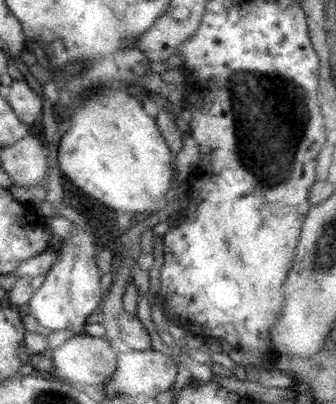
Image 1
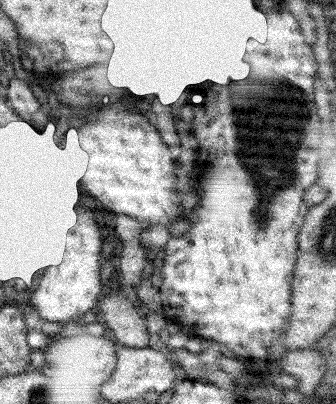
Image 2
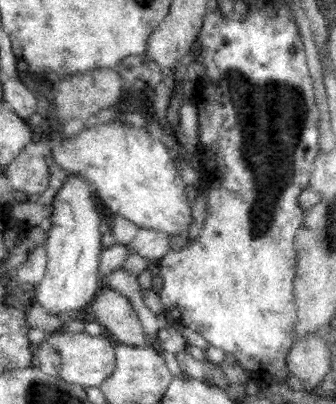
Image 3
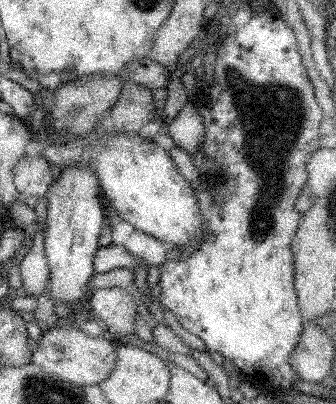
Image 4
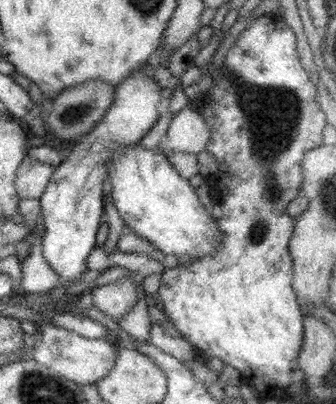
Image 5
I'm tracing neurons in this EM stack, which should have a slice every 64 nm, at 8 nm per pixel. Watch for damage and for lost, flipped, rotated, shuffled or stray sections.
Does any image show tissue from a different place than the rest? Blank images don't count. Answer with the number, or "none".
none

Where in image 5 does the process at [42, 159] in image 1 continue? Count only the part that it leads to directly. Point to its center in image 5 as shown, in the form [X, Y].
[32, 179]

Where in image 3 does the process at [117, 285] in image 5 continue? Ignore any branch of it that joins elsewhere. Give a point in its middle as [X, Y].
[115, 312]

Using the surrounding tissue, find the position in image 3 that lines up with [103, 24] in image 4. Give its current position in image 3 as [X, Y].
[103, 24]

